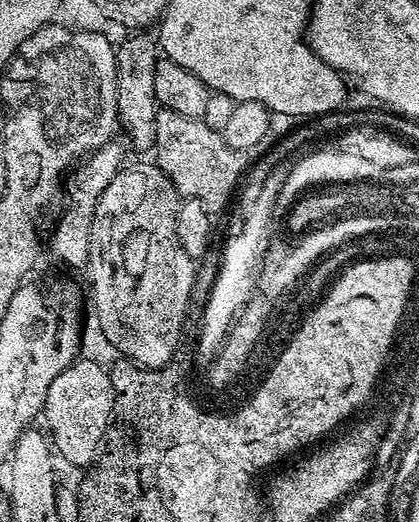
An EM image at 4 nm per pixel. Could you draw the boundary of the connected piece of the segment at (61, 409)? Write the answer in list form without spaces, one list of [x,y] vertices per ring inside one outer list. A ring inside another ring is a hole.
[[[84,358],[64,368],[48,387],[44,419],[46,418],[47,424],[50,425],[48,434],[52,439],[53,449],[60,455],[62,462],[68,458],[73,458],[75,462],[86,462],[87,458],[94,454],[95,443],[98,442],[99,434],[102,434],[103,423],[106,423],[106,415],[110,411],[110,391],[114,388],[111,381],[106,380],[107,367],[103,363]]]

